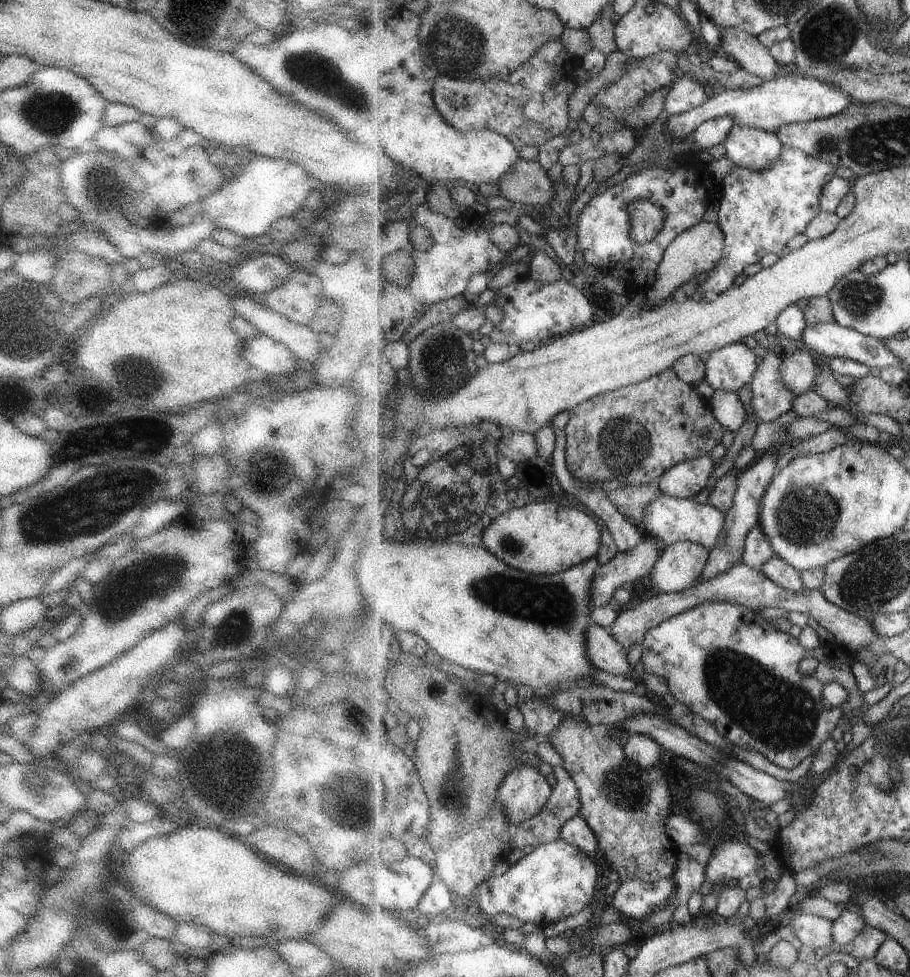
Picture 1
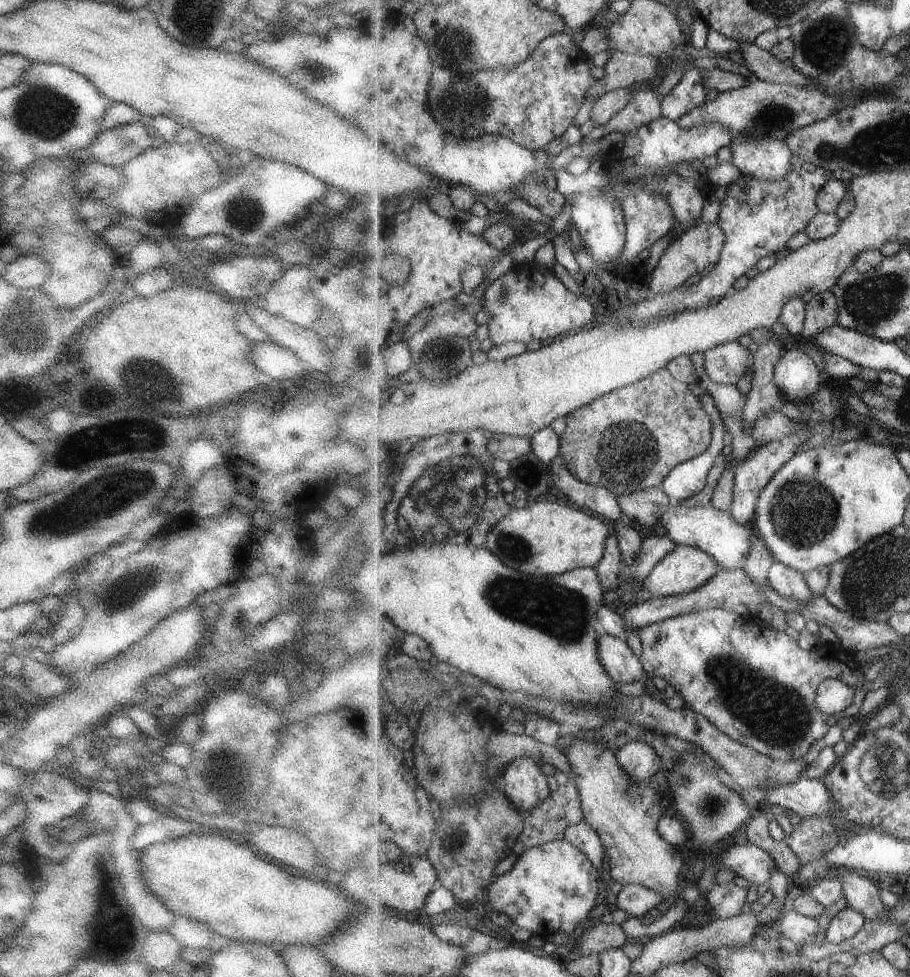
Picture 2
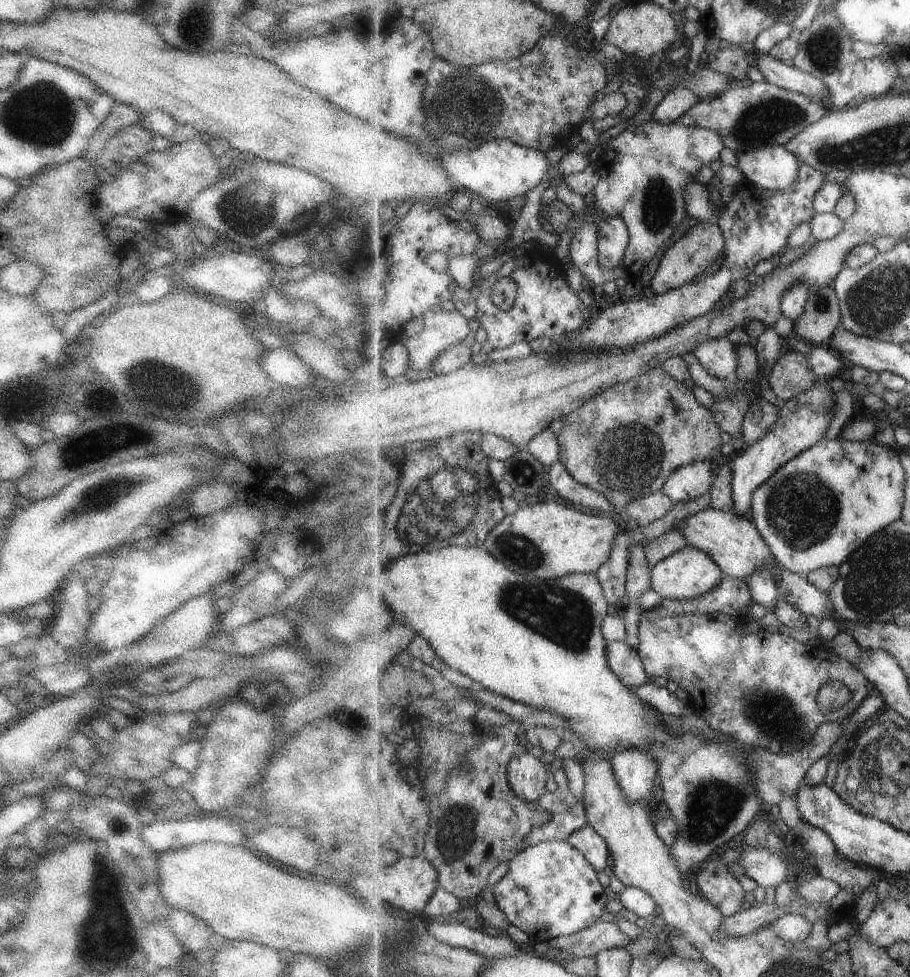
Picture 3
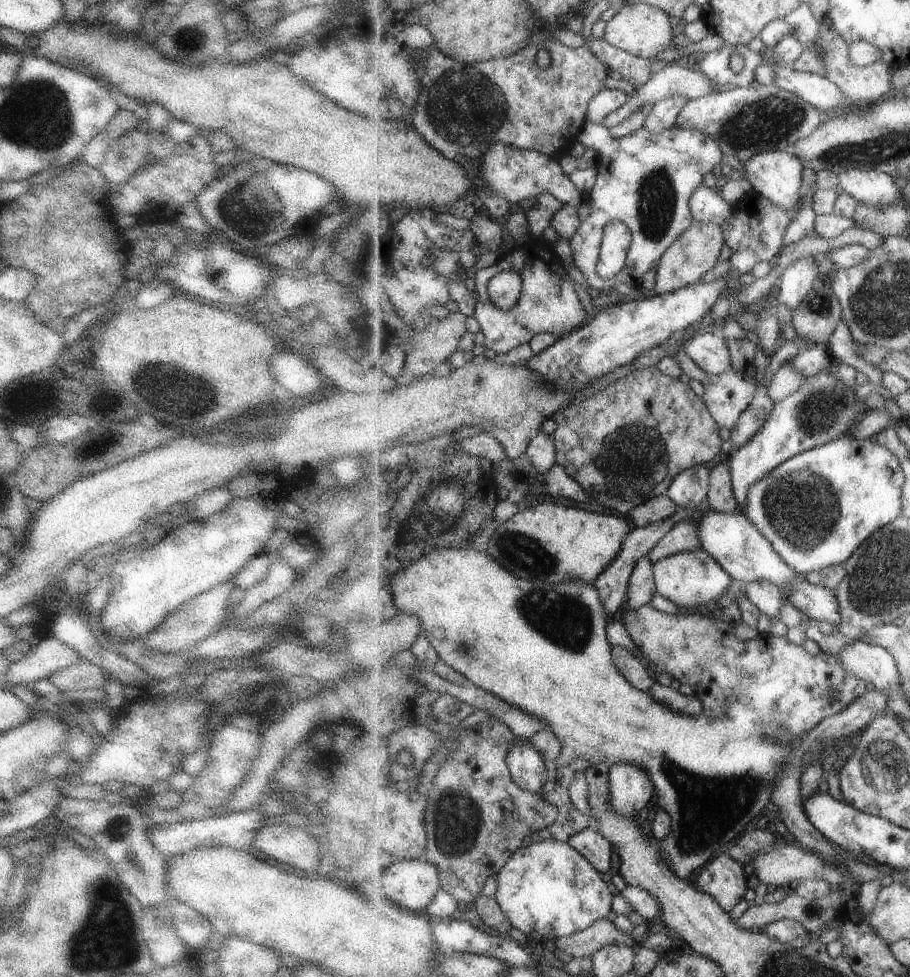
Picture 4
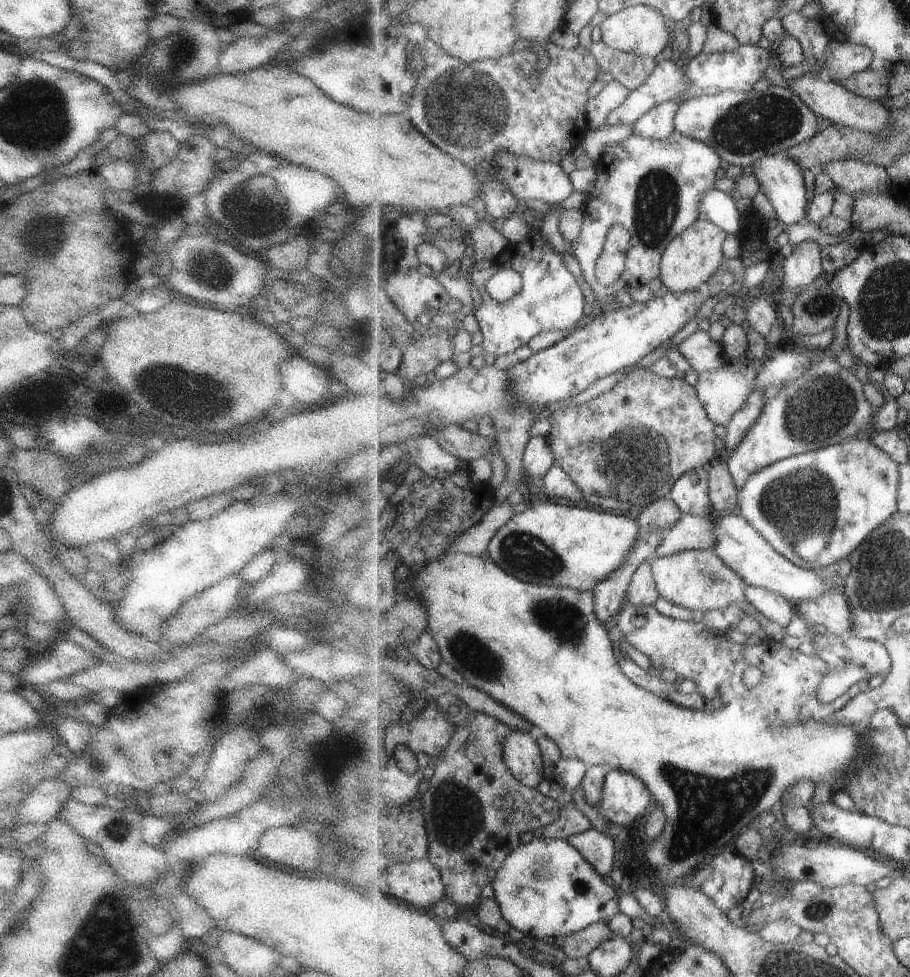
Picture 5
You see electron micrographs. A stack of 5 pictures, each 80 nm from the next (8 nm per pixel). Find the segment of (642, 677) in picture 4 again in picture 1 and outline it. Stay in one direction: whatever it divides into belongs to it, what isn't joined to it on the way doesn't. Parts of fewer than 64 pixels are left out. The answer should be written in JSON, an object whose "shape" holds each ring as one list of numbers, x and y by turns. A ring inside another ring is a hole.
{"shape":[[594,624,589,628,588,654,597,669,605,670,613,676,634,676,640,667,631,668,627,662,629,650,615,638,610,628]]}

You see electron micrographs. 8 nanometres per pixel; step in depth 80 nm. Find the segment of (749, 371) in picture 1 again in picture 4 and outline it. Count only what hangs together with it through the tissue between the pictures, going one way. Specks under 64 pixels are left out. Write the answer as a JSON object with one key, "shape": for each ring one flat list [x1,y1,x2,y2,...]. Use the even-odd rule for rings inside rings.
{"shape":[[707,331,693,334,685,342,683,351,710,375,720,375,733,366,727,339,721,333]]}

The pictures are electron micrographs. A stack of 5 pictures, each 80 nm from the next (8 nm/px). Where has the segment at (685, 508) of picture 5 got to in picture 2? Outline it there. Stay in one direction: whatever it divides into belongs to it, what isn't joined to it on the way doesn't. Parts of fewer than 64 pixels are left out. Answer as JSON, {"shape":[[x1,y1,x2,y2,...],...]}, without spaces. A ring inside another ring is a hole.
{"shape":[[709,393,701,398,703,410,711,416,714,423,714,438,712,446,701,456,679,464,672,472,669,472,662,484,663,491,674,502,683,503,685,500,696,496,707,486,709,472,715,466,715,460,723,450,723,436,725,436,725,424]]}

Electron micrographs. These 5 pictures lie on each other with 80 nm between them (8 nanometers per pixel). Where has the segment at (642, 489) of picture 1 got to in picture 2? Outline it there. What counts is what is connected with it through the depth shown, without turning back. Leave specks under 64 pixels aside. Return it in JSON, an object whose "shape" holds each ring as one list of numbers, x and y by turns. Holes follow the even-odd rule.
{"shape":[[662,486,631,492,618,498,623,515,641,526,656,528,661,514,671,506,673,500,663,491]]}

